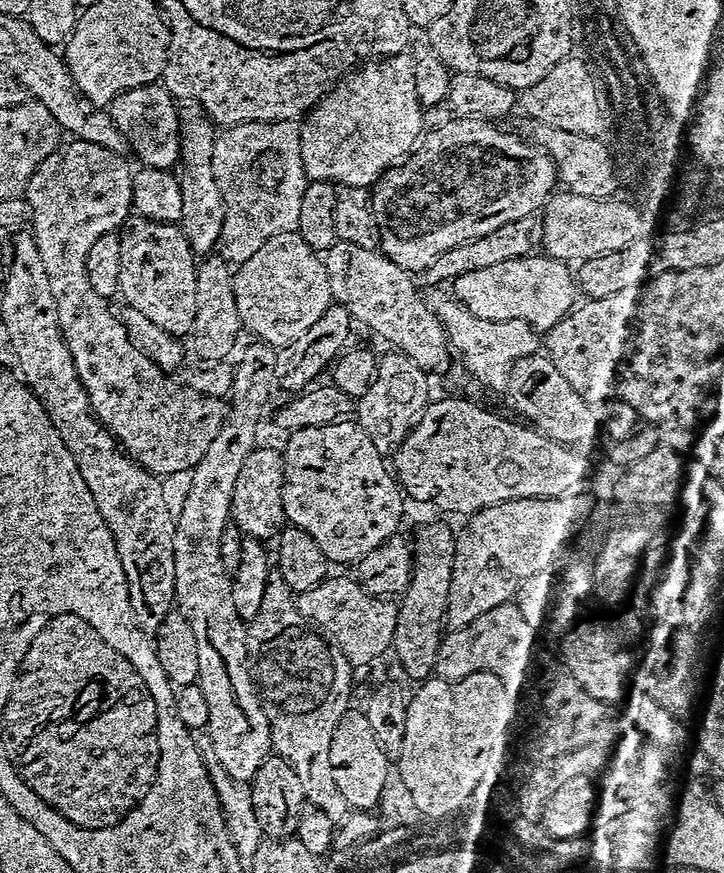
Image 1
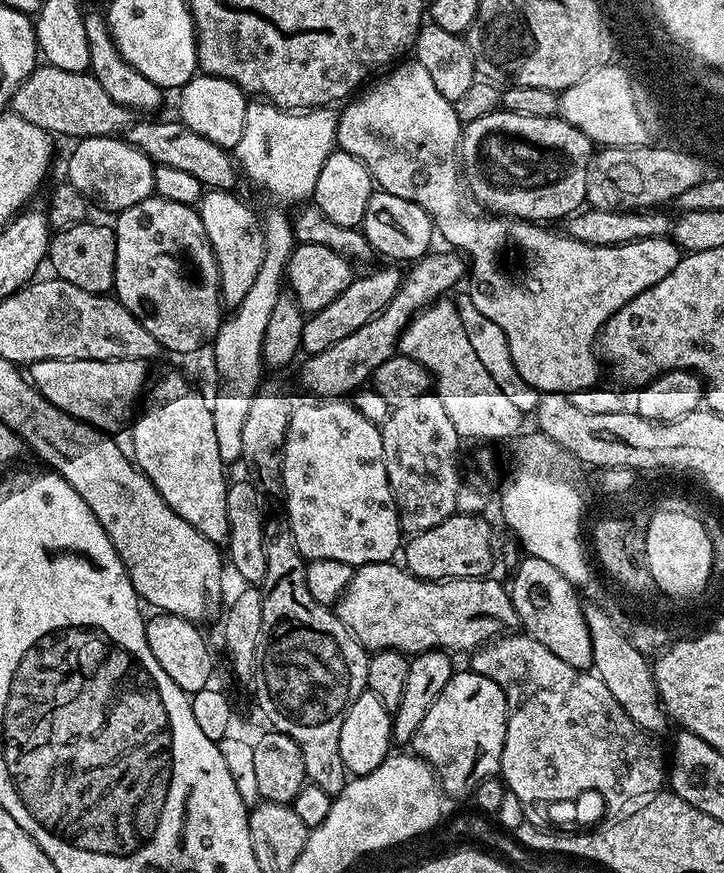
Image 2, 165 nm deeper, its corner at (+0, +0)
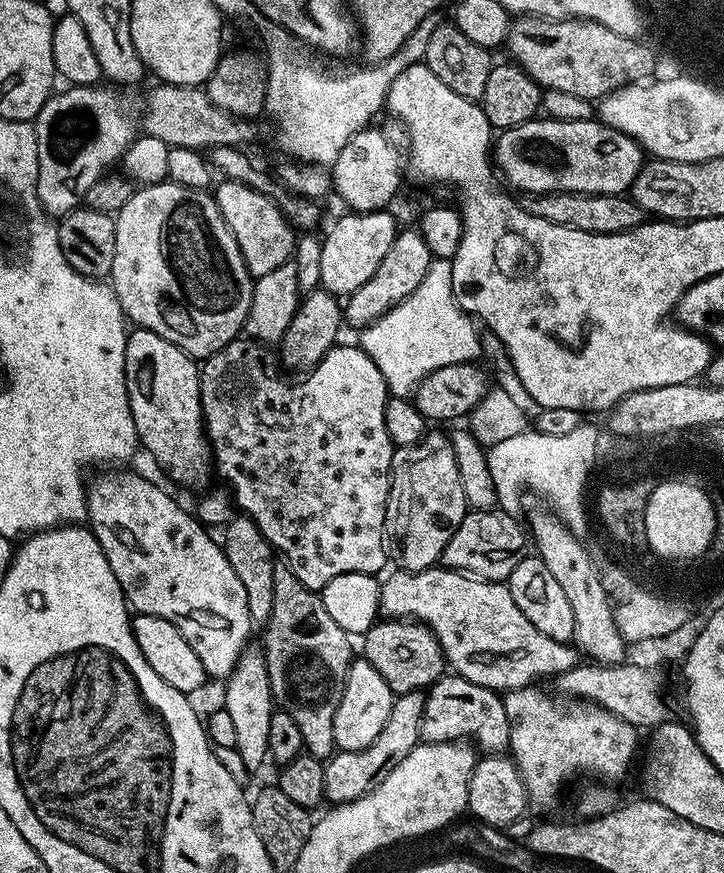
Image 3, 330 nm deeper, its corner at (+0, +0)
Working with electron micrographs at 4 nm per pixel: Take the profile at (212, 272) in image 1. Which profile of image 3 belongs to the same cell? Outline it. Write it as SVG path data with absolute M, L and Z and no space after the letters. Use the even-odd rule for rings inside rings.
M221 179L214 188L214 199L218 214L228 224L228 230L231 239L236 240L235 247L238 249L240 256L243 257L248 267L249 273L253 277L259 278L270 274L270 270L285 267L293 259L296 251L297 233L287 216L281 212L279 206L268 196L263 196L257 188L251 188L248 184L243 184L237 180Z

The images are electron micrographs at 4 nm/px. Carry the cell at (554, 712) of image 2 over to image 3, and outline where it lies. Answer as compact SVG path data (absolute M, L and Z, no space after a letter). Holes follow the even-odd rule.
M531 684L509 689L503 695L507 705L508 750L520 771L531 809L552 810L564 782L578 772L594 772L608 780L620 777L636 752L640 734L632 724L591 702L575 701L574 707L558 705L536 687ZM548 716L556 716L561 728L544 728Z

